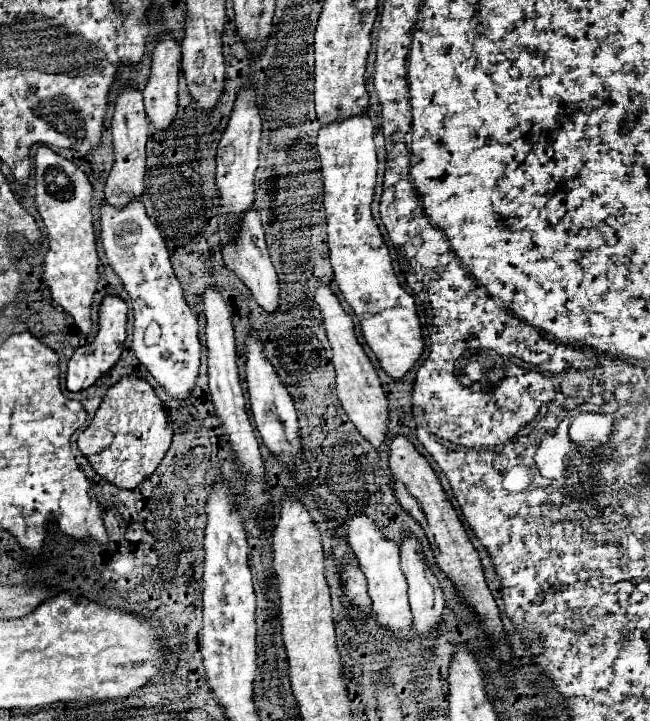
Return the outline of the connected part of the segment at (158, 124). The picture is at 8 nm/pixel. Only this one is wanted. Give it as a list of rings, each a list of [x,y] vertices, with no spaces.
[[[166,35],[154,49],[152,73],[144,95],[144,109],[150,123],[158,131],[172,129],[178,113],[178,69],[180,69],[180,47]]]

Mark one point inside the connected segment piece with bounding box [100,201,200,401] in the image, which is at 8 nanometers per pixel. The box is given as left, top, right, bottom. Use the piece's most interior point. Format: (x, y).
(165, 335)

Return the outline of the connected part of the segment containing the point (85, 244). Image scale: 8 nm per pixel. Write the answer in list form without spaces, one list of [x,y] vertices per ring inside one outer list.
[[[42,145],[36,151],[36,205],[40,211],[40,217],[48,229],[48,241],[50,251],[44,259],[44,281],[50,287],[52,299],[62,305],[62,309],[74,317],[78,329],[86,335],[92,331],[92,319],[90,319],[90,307],[92,297],[96,293],[98,285],[98,251],[96,251],[96,235],[94,235],[94,217],[92,217],[92,185],[84,171],[80,171],[72,161],[62,157],[60,153],[52,151],[50,147]]]

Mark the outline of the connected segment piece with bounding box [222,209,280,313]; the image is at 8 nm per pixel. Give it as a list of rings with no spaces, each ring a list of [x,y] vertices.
[[[250,209],[244,215],[244,219],[240,223],[240,233],[236,237],[236,243],[230,243],[228,247],[224,247],[222,255],[224,255],[226,267],[232,269],[242,279],[242,283],[250,289],[250,293],[256,299],[256,303],[266,313],[276,313],[278,307],[280,307],[278,275],[276,275],[276,269],[274,269],[274,265],[270,261],[270,255],[268,255],[268,247],[266,247],[266,241],[264,241],[264,231],[262,231],[260,217],[258,217],[258,213],[254,209]]]

